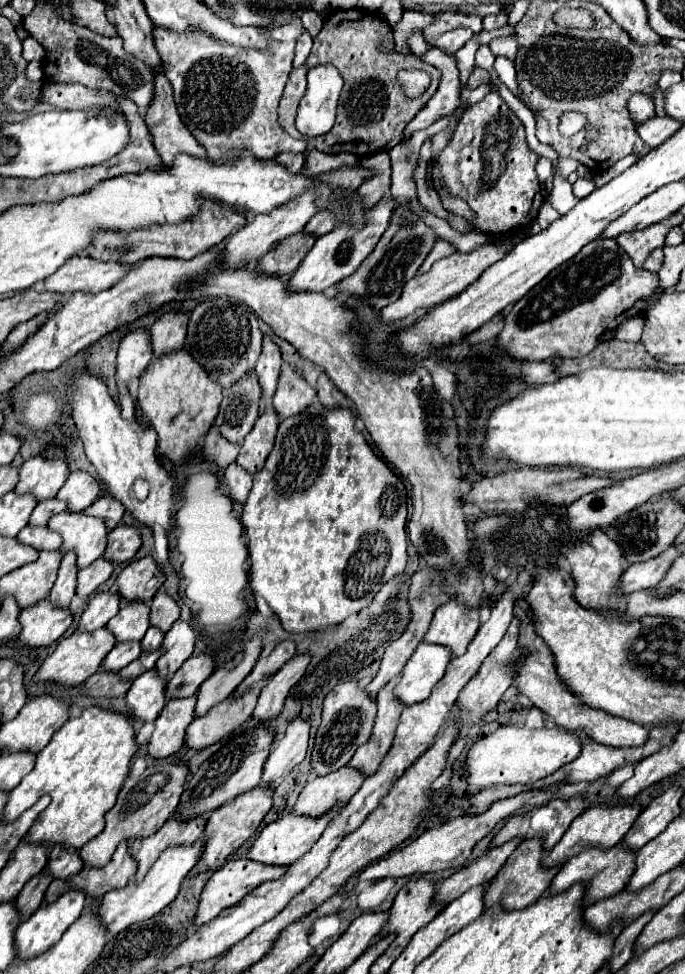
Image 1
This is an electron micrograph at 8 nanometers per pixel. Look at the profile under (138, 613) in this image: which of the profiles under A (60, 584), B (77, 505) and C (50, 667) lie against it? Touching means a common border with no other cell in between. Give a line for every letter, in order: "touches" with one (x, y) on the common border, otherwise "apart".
A: apart
B: apart
C: touches (112, 633)

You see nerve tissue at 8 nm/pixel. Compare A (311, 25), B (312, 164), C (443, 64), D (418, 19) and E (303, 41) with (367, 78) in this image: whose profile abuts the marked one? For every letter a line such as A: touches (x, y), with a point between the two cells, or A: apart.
A: touches (320, 28)
B: touches (334, 154)
C: touches (434, 92)
D: touches (403, 54)
E: touches (308, 55)

